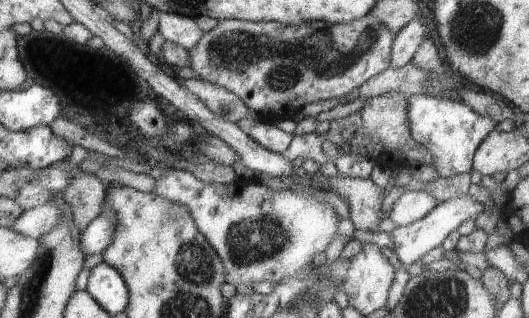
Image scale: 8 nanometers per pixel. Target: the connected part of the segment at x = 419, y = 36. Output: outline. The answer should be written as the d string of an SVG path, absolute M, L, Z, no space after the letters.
M423 16L414 19L395 35L391 52L391 67L400 68L411 62L412 57L426 39L426 24Z

